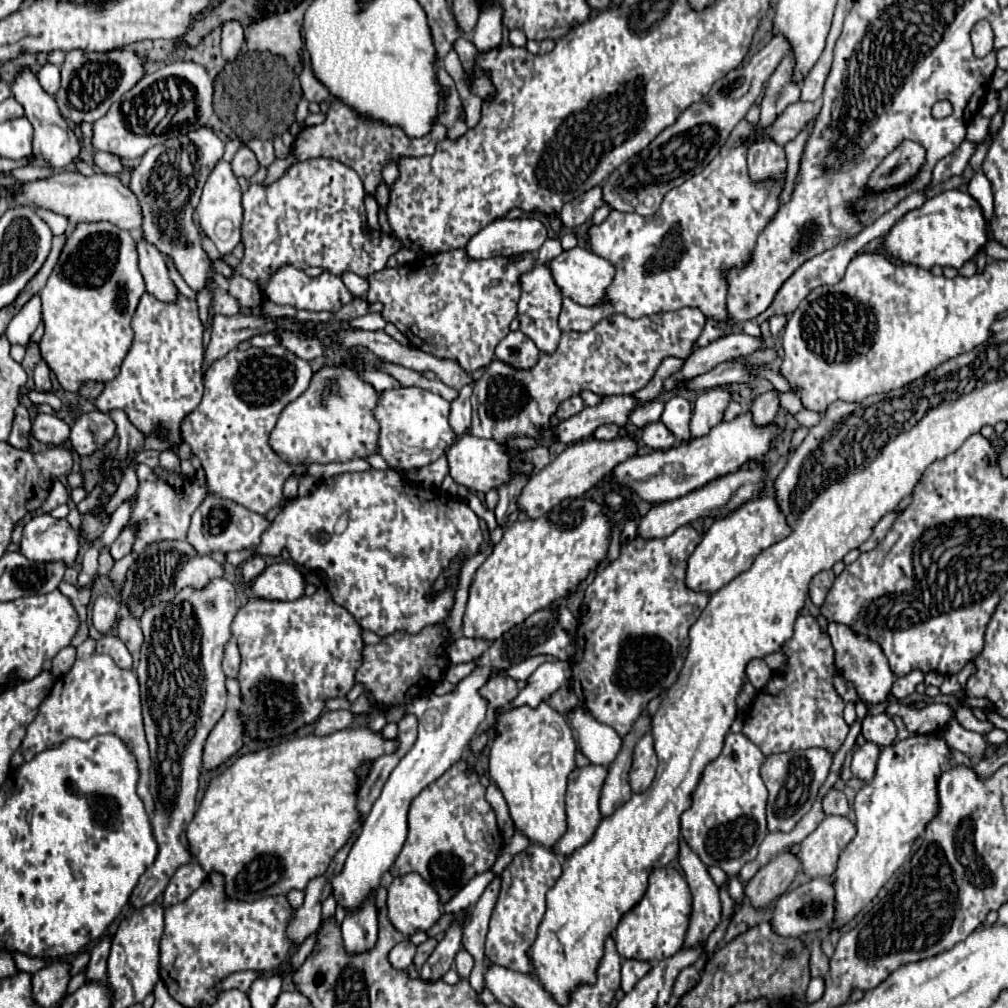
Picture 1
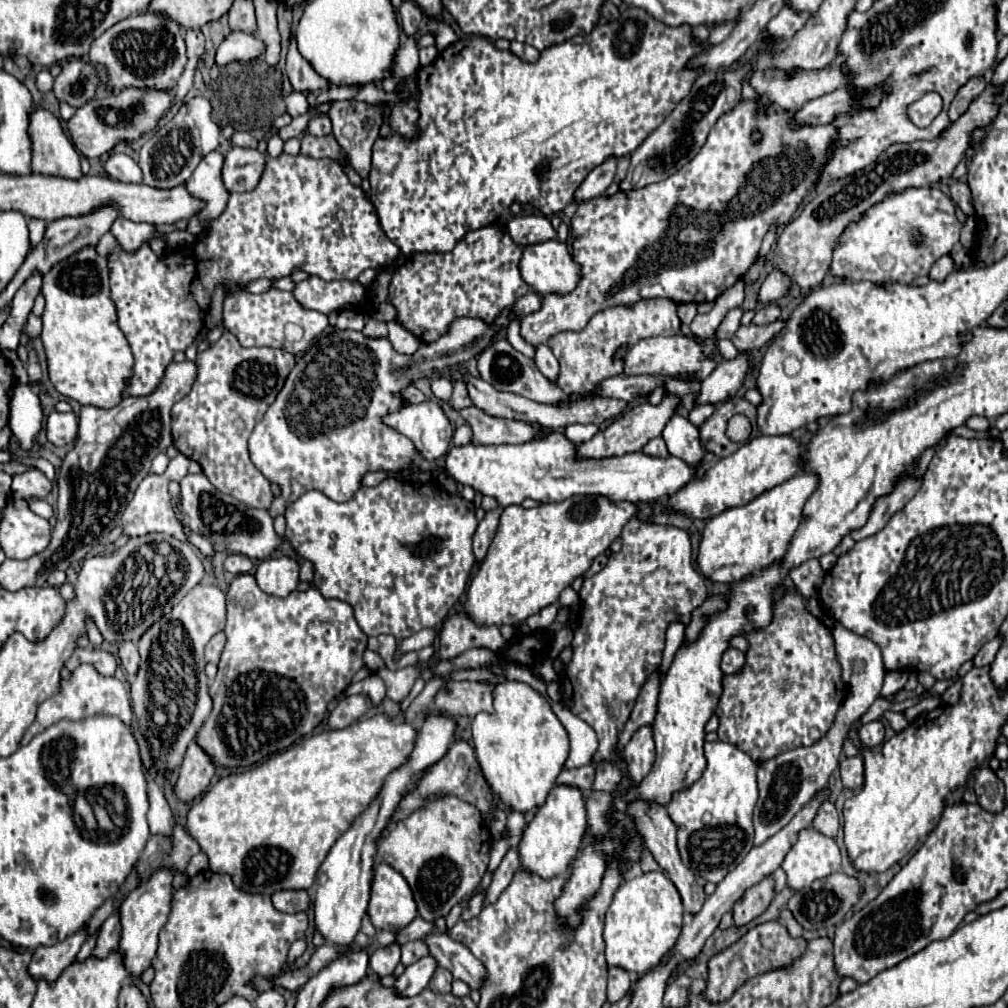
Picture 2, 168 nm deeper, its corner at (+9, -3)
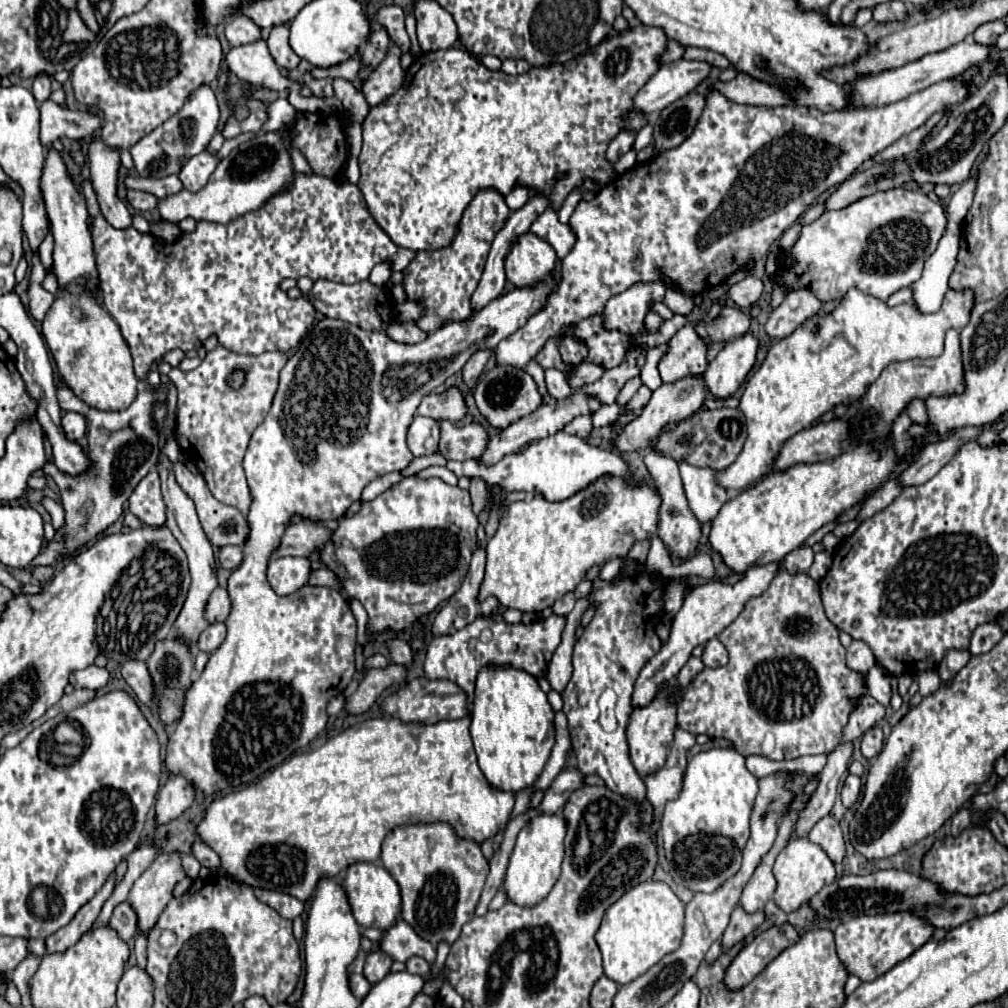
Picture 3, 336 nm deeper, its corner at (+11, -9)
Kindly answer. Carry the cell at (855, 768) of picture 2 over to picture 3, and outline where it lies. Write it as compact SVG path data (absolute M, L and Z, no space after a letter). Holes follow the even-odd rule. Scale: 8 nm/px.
M849 775L841 787L841 801L843 801L843 807L851 807L857 799L859 799L859 793L861 793L861 779L857 775Z

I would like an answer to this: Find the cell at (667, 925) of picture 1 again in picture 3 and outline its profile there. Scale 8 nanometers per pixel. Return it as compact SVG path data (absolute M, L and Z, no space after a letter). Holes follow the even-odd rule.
M643 881L629 889L619 901L615 901L603 915L595 941L603 955L603 969L617 985L631 983L667 953L673 953L681 945L683 937L683 901L663 881Z

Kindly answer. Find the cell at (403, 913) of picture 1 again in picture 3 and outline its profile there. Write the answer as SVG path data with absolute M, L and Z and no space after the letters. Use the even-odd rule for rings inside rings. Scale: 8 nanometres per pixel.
M365 861L351 863L345 871L341 887L343 887L343 891L347 891L347 899L351 899L353 917L357 919L357 923L361 927L377 927L383 931L383 929L391 927L401 913L399 885L389 875L389 871L385 867L381 867L379 863L365 863Z

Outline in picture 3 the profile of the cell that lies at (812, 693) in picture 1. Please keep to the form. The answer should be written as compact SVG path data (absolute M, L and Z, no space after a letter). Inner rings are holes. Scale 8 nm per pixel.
M781 571L769 589L753 597L739 617L723 629L719 641L729 651L729 663L715 669L705 667L689 683L677 709L677 725L681 729L693 735L705 733L709 739L725 737L745 757L765 755L775 761L821 755L837 747L859 697L867 695L867 685L865 675L847 667L847 651L839 641L839 629L823 611L817 581L807 573L791 575Z

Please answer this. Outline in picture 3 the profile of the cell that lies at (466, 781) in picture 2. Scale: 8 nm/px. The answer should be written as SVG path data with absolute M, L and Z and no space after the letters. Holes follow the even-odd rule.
M465 715L463 719L455 719L455 721L439 721L435 725L415 725L415 723L401 723L399 719L367 719L361 723L355 723L353 727L347 727L345 731L329 737L325 741L325 745L311 749L307 753L299 753L293 755L289 761L281 763L279 767L275 767L271 773L267 773L261 781L247 785L241 791L233 791L221 799L215 799L207 813L205 819L199 823L197 833L199 837L221 857L221 867L223 873L231 873L235 875L239 881L251 885L251 887L263 887L263 889L273 889L279 893L287 893L297 897L299 901L307 901L311 897L311 893L315 891L319 879L323 877L339 877L351 863L355 861L371 861L375 863L381 855L381 843L385 839L385 835L399 827L399 825L413 825L413 823L449 823L455 831L455 835L459 835L459 839L471 839L477 845L481 845L487 839L493 839L499 831L505 829L513 805L515 805L515 793L511 791L499 791L495 789L491 783L487 783L485 775L479 773L479 765L477 765L477 755L473 751L473 743L471 743L471 735L469 735L469 721L471 717Z

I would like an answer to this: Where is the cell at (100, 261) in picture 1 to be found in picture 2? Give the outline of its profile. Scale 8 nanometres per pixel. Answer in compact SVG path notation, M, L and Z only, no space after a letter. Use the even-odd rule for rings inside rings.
M95 245L79 249L65 261L53 265L53 269L43 275L41 293L45 297L43 311L43 333L41 341L47 355L47 369L53 387L69 399L75 399L81 405L93 405L97 409L113 409L121 403L121 393L125 379L131 377L133 355L125 335L117 325L117 309L109 297L109 257L99 255Z

